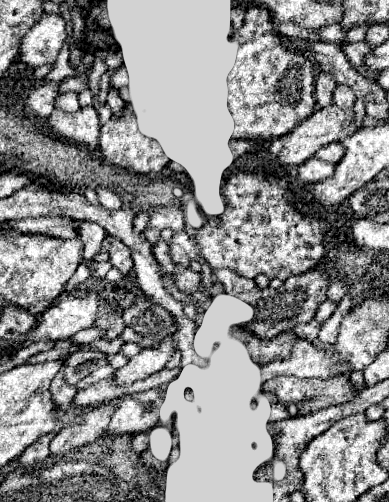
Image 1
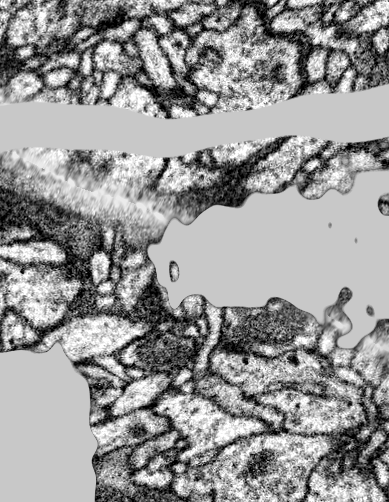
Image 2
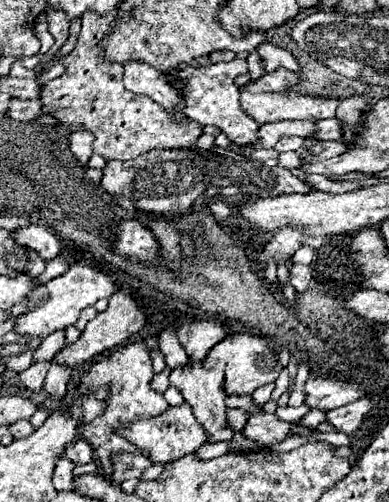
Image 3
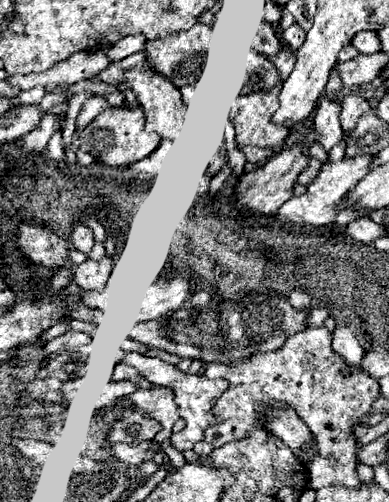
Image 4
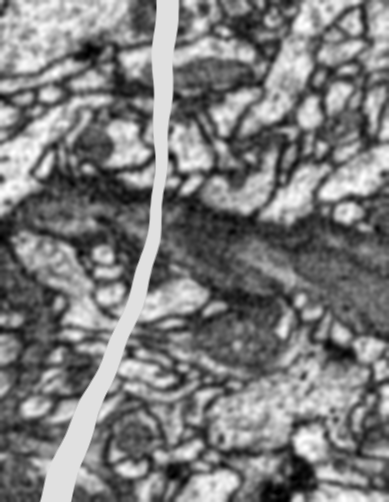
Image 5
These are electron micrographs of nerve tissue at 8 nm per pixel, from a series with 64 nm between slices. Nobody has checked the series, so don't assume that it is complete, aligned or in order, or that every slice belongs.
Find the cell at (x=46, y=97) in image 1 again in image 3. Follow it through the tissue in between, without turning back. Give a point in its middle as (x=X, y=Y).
(x=346, y=418)

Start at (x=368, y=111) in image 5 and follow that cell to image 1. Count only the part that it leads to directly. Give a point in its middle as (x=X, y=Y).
(x=388, y=79)

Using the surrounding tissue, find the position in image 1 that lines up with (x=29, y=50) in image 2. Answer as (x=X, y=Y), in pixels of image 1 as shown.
(x=37, y=72)

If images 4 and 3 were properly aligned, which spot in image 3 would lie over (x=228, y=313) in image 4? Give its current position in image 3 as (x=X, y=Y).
(x=193, y=187)

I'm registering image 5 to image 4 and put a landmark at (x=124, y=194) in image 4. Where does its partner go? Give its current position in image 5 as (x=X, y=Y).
(x=125, y=199)

